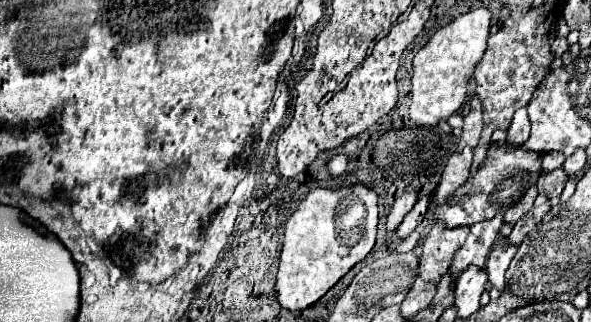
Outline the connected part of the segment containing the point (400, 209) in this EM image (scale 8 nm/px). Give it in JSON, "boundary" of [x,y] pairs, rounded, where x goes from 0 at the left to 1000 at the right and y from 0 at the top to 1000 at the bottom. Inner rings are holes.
{"boundary":[[[694,593],[694,599],[680,606],[680,612],[663,637],[663,655],[660,655],[657,693],[653,693],[653,711],[657,711],[657,717],[670,717],[670,711],[673,711],[673,699],[677,699],[680,680],[684,680],[684,668],[701,643],[704,618],[707,618],[707,606],[704,606],[701,593]]]}

